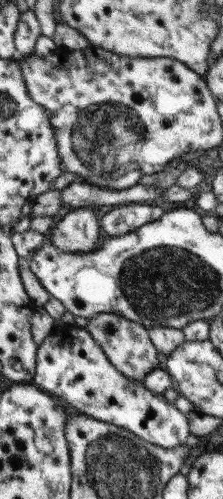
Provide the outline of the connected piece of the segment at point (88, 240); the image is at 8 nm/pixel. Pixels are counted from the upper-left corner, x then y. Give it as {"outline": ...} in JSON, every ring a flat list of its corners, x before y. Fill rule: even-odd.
{"outline":[[94,206,80,207,64,215,47,242,62,251,82,253,96,249,102,238]]}

